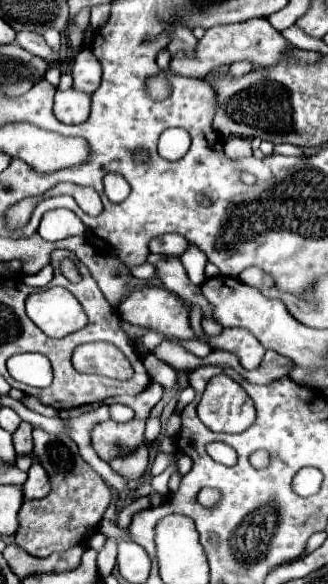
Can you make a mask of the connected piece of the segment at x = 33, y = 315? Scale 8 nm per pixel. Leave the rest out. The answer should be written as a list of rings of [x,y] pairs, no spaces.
[[[61,286],[31,294],[27,298],[27,316],[49,338],[65,338],[87,324],[87,316],[79,300]]]

